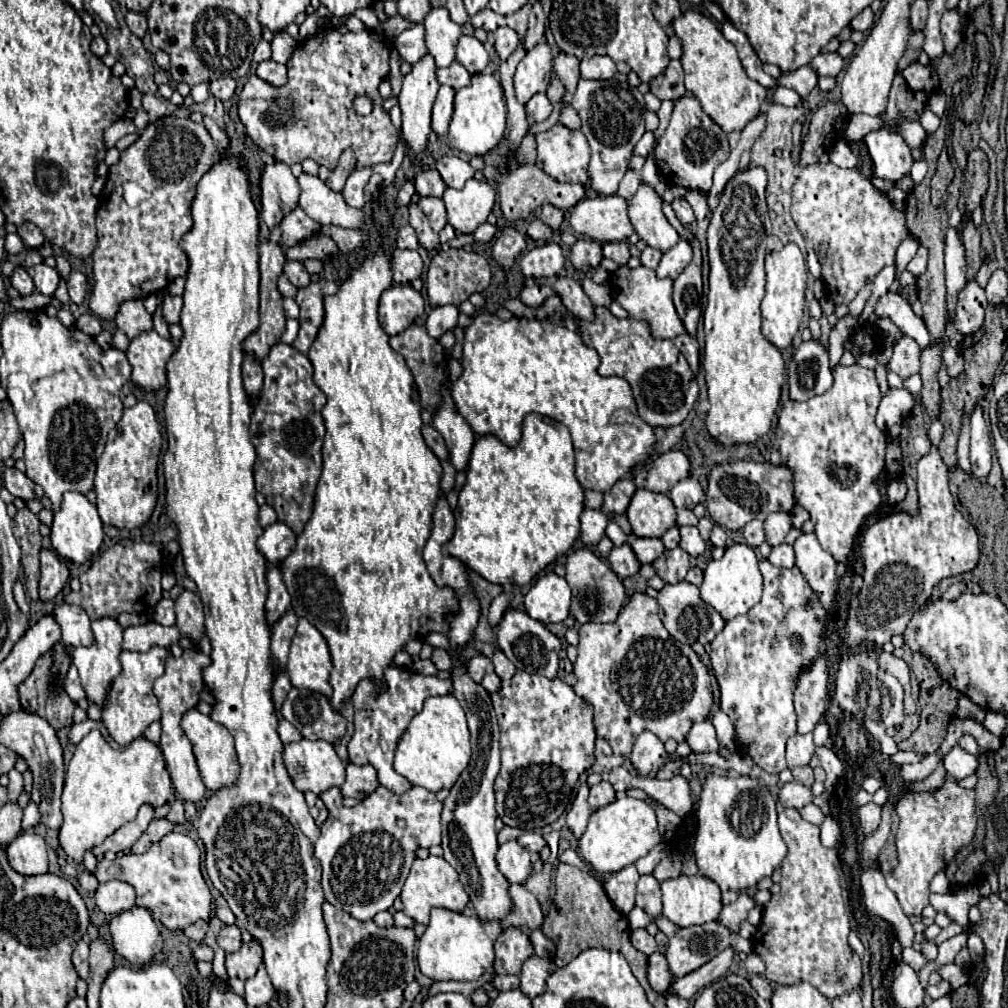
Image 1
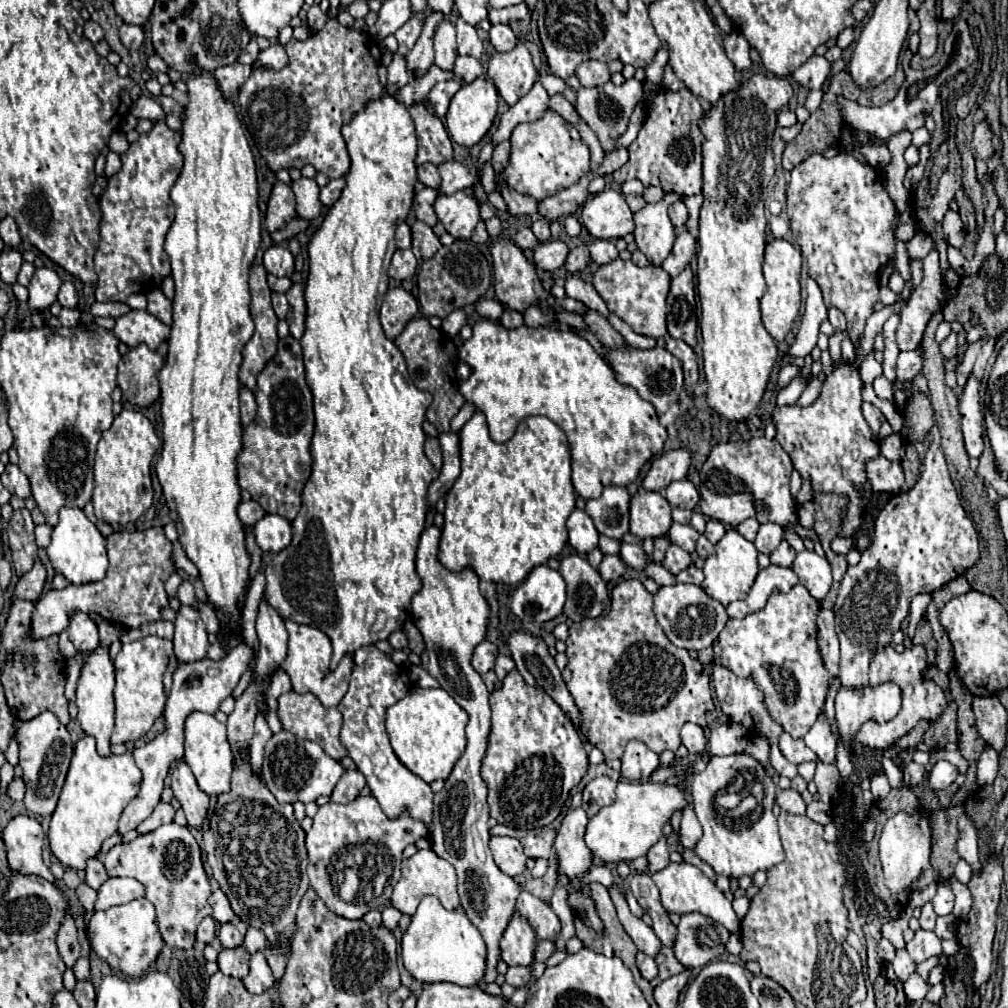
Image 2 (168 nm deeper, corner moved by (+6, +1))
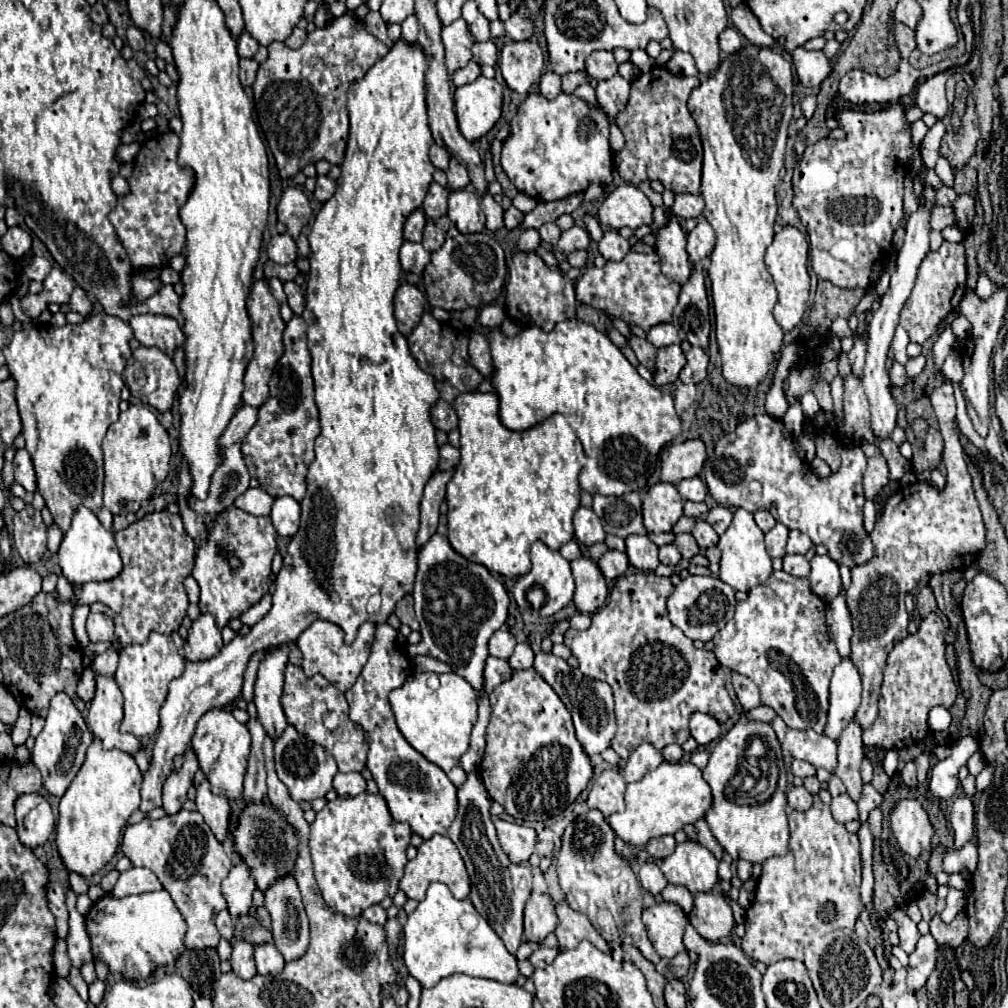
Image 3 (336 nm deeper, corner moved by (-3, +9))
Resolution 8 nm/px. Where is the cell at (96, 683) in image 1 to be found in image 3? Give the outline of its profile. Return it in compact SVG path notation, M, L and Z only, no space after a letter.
M96 675L96 695L88 709L88 727L104 745L104 749L122 749L128 755L140 751L140 739L136 735L122 735L122 693L114 679Z

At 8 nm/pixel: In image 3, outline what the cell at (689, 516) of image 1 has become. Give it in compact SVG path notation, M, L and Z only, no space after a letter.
M692 501L684 503L684 515L688 515L688 517L702 517L704 513L708 513L706 503L692 503Z

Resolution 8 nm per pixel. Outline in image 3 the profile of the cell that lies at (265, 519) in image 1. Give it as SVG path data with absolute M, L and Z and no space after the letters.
M260 487L248 489L244 495L236 499L236 507L242 511L248 511L252 515L270 515L274 499Z

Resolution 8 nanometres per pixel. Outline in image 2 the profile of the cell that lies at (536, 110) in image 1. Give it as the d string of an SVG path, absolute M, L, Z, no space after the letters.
M537 81L535 87L523 97L519 99L517 105L509 107L509 111L501 117L501 123L493 135L493 141L501 143L505 139L511 137L511 131L519 125L519 123L533 123L539 121L543 117L543 113L549 109L549 95L543 89L543 85Z

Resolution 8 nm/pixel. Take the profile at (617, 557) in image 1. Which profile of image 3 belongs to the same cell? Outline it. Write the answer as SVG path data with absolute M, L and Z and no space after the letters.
M606 551L598 559L598 567L606 579L616 579L626 573L628 557L626 557L626 553L620 553L620 551Z

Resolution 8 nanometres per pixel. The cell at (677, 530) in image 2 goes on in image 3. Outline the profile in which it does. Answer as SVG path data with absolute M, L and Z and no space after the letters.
M702 519L696 521L696 527L692 529L692 535L694 535L694 539L698 541L698 545L700 545L702 551L718 543L718 535L716 535L716 531L714 531L706 521L702 521Z

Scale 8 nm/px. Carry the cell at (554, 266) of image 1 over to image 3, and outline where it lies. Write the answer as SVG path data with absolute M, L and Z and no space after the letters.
M574 225L574 227L570 227L568 231L562 231L558 249L568 255L568 253L572 253L572 251L576 251L576 249L588 249L588 245L590 245L590 235L588 235L588 231L582 229L582 227L578 227L578 225Z

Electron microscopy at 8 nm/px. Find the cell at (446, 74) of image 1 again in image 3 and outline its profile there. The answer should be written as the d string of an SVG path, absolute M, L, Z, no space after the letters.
M492 41L474 43L472 53L474 53L476 63L480 63L480 65L496 65L496 61L498 61L498 49Z

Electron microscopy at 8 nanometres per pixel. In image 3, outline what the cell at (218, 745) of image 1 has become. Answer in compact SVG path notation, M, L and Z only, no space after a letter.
M212 709L204 719L200 719L196 733L192 737L192 749L198 755L200 769L212 785L212 793L226 799L240 799L244 789L244 775L250 755L250 731L246 725L238 723L232 713L222 709Z

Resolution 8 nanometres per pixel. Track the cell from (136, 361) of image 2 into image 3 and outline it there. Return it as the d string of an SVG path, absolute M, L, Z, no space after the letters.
M138 347L124 369L124 381L132 397L140 397L160 413L168 411L180 387L172 359L156 347Z

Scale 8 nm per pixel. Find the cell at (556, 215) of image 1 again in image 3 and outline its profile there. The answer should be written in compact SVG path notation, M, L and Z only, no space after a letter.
M546 223L546 225L542 225L540 229L538 229L538 233L540 233L540 237L542 237L542 241L546 241L546 243L550 243L550 245L554 245L556 247L556 243L558 243L558 239L560 239L560 229L558 229L558 225L556 223Z

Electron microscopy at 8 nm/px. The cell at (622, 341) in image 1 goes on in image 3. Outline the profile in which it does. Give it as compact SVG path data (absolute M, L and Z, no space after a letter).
M680 345L660 347L658 349L658 359L656 359L658 371L654 373L654 383L656 385L676 383L676 379L678 379L684 365L686 365L686 357L684 357Z

